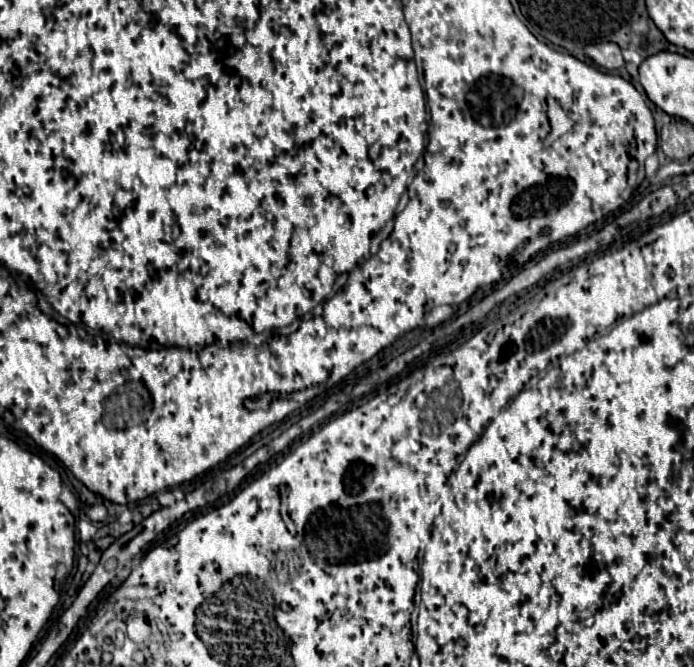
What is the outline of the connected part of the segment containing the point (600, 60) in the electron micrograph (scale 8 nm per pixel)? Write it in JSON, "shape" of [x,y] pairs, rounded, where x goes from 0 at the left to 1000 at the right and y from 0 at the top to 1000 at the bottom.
{"shape":[[[865,63],[865,66],[850,66],[844,69],[844,81],[862,96],[876,105],[893,105],[902,93],[896,87],[896,75],[885,63]]]}

